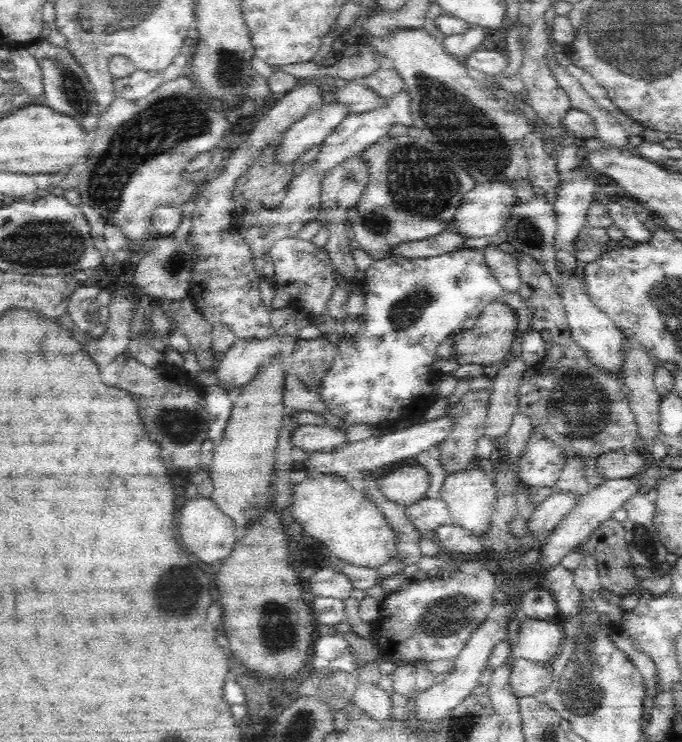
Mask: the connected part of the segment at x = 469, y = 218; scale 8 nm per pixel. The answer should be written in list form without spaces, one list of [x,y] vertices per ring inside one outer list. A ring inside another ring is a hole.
[[[486,181],[475,187],[464,195],[462,204],[456,208],[454,218],[448,230],[453,230],[467,238],[480,238],[495,236],[504,231],[508,222],[511,222],[511,212],[517,204],[516,191],[506,181]]]

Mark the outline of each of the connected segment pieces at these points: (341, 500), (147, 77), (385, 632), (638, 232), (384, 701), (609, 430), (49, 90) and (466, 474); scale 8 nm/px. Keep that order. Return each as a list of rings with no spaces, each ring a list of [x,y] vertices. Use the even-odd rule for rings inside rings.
[[[319,474],[296,484],[287,519],[295,520],[304,532],[323,542],[332,552],[333,560],[345,560],[354,567],[378,569],[396,554],[396,533],[380,509],[364,492],[356,491],[348,482],[334,474]]]
[[[136,70],[126,78],[113,80],[114,97],[128,101],[147,98],[152,91],[162,84],[162,72],[144,72]]]
[[[478,558],[468,560],[456,570],[446,572],[446,576],[442,578],[414,580],[397,592],[392,592],[381,602],[378,618],[371,622],[374,629],[372,640],[379,648],[378,658],[386,658],[391,662],[397,660],[406,665],[412,665],[412,662],[416,661],[427,661],[428,663],[436,660],[456,661],[476,631],[476,627],[488,618],[494,604],[498,602],[498,587],[499,577],[494,574],[494,571],[484,566]],[[389,644],[393,646],[393,651],[387,651]]]
[[[596,188],[592,202],[598,202],[607,210],[614,225],[624,234],[625,238],[635,243],[648,242],[652,238],[652,233],[644,227],[644,223],[638,219],[634,211],[628,207],[622,207],[618,201],[613,202],[610,197],[602,193],[600,188]]]
[[[358,677],[358,686],[354,692],[354,704],[380,726],[388,723],[390,718],[393,718],[392,707],[393,703],[390,695],[382,690],[378,683],[363,683]]]
[[[516,252],[521,286],[519,293],[527,302],[531,314],[531,328],[546,330],[551,334],[551,348],[536,370],[522,374],[518,385],[519,411],[526,415],[533,430],[542,430],[543,435],[559,446],[568,458],[583,458],[583,471],[590,490],[602,484],[601,474],[595,471],[596,459],[604,453],[626,448],[639,442],[636,424],[623,381],[616,375],[596,368],[571,335],[565,308],[560,295],[555,291],[551,278],[542,265],[530,255]]]
[[[37,39],[26,45],[28,52],[37,58],[41,68],[43,97],[46,98],[46,105],[59,114],[70,116],[77,122],[79,126],[84,126],[84,130],[92,132],[96,130],[98,120],[102,111],[98,107],[95,98],[95,92],[88,80],[88,75],[84,73],[84,69],[74,55],[70,53],[66,45],[54,46],[48,42],[48,39]]]
[[[481,469],[461,470],[446,476],[440,491],[440,497],[428,498],[406,507],[409,521],[420,532],[430,532],[442,524],[456,525],[465,528],[470,534],[485,537],[490,528],[492,514],[496,504],[496,489]]]

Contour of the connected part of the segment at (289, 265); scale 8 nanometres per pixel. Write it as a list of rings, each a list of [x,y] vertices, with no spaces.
[[[299,236],[288,237],[276,241],[270,248],[269,255],[274,264],[273,276],[284,292],[290,295],[291,307],[303,308],[314,316],[322,311],[326,312],[328,299],[338,286],[336,277],[332,274],[333,264],[326,249],[319,249],[311,241],[305,241]]]

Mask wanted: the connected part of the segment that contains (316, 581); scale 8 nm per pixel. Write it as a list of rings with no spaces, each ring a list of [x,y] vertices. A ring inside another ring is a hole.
[[[320,568],[310,578],[310,590],[312,591],[309,597],[324,596],[343,601],[350,598],[352,589],[352,580],[342,571],[332,570],[332,568]]]

